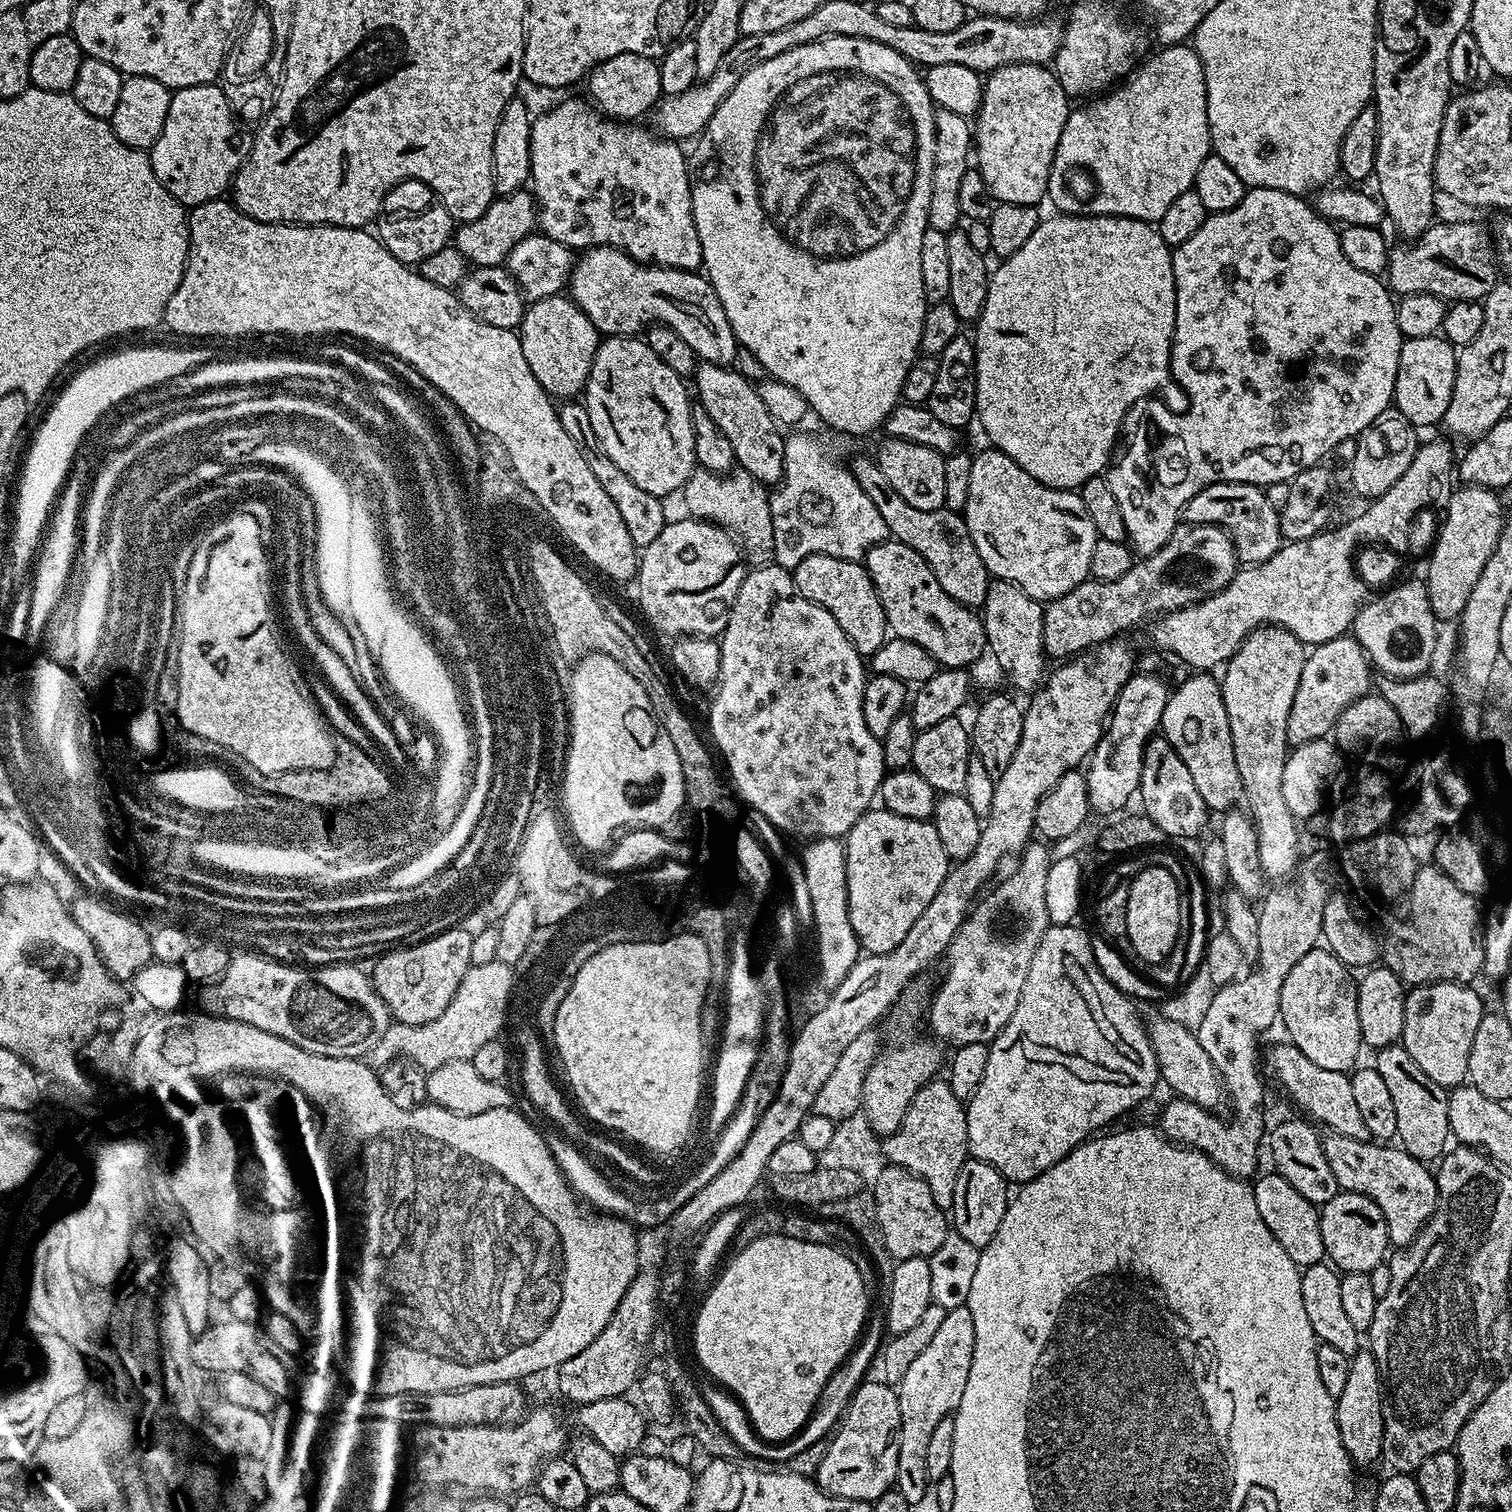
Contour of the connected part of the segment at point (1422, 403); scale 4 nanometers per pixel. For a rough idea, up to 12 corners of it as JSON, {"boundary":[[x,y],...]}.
{"boundary":[[1440,334],[1401,343],[1394,407],[1443,421],[1457,355]]}

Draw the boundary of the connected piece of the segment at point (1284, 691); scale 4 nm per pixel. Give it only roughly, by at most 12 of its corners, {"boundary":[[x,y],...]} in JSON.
{"boundary":[[1256,626],[1219,681],[1268,878],[1302,860],[1282,799],[1305,645]]}

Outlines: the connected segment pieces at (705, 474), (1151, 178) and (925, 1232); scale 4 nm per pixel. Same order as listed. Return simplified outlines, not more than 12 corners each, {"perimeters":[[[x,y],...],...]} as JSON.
{"perimeters":[[[697,469],[683,481],[687,512],[769,551],[767,497],[745,472]],[[1195,47],[1073,107],[1047,195],[1158,222],[1212,152]],[[881,1167],[877,1220],[896,1262],[930,1255],[946,1212],[909,1168]]]}

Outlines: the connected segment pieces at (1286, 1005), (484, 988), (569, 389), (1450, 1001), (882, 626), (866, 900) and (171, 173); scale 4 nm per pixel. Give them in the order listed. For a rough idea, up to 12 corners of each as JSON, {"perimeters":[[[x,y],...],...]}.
{"perimeters":[[[1311,948],[1278,986],[1287,1039],[1348,1072],[1362,1049],[1357,981]],[[471,965],[438,1018],[389,1023],[384,1062],[471,1060],[506,1028],[513,965]],[[571,299],[525,307],[522,358],[560,402],[583,393],[602,336]],[[1445,981],[1405,995],[1405,1050],[1445,1086],[1465,1083],[1485,1005]],[[812,552],[796,590],[830,610],[860,653],[889,639],[863,563]],[[869,810],[846,834],[863,951],[909,933],[950,869],[932,822]],[[219,83],[172,92],[150,149],[179,204],[223,197],[246,140]]]}

